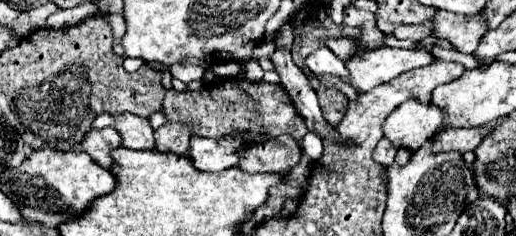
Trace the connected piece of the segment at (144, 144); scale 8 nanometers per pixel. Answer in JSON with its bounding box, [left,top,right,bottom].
[91,114,155,150]

